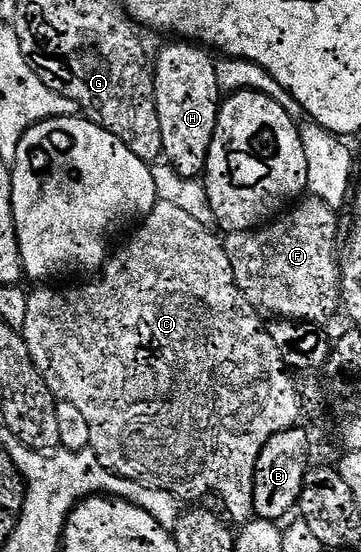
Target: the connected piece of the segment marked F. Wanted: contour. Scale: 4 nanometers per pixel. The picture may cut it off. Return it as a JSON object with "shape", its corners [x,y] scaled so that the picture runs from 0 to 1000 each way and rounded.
{"shape":[[[781,389],[709,417],[640,420],[620,429],[618,440],[629,467],[640,467],[640,489],[657,524],[687,540],[704,558],[726,567],[748,565],[748,574],[756,576],[837,583],[892,583],[939,558],[939,464],[936,458],[922,458],[934,399],[922,393],[931,389],[900,389],[911,391]]]}

